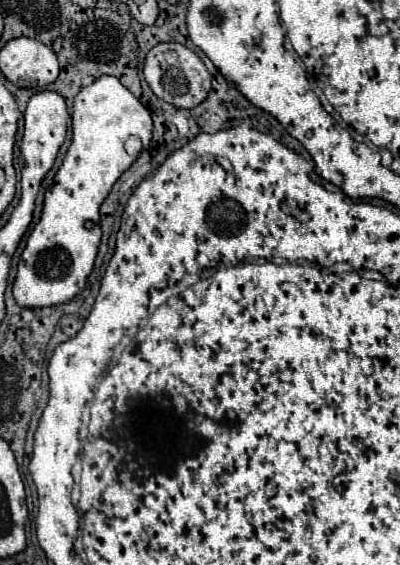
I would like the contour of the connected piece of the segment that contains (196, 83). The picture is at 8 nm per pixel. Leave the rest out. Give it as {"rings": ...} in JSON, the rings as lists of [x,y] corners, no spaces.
{"rings":[[[175,41],[159,43],[147,53],[143,75],[145,75],[151,91],[159,99],[163,99],[175,107],[181,107],[181,109],[191,109],[191,107],[199,105],[211,89],[211,75],[209,75],[207,67],[203,65],[203,61],[191,49],[187,49],[185,45],[175,43]]]}

